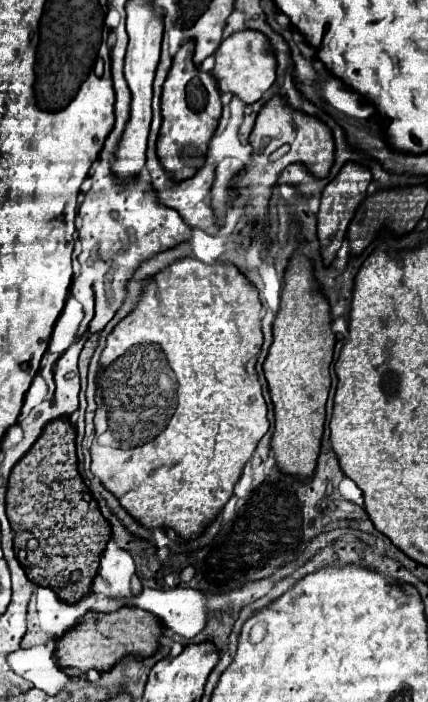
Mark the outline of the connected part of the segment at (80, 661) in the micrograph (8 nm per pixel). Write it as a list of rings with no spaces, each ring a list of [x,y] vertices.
[[[124,606],[112,614],[88,612],[78,628],[74,628],[74,632],[68,632],[68,636],[62,636],[62,640],[58,640],[56,658],[68,676],[84,676],[88,670],[108,672],[126,656],[134,656],[136,660],[150,658],[158,650],[160,636],[162,622],[158,616],[140,608]]]

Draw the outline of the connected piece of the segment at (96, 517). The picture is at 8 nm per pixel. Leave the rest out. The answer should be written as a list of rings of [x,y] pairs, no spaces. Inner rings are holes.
[[[68,420],[50,422],[30,452],[14,466],[8,480],[6,512],[14,530],[14,552],[32,582],[48,586],[56,594],[72,588],[76,590],[76,602],[92,592],[100,556],[112,538],[112,530],[82,482],[76,458],[76,430]],[[30,538],[38,540],[36,550],[26,546]],[[82,548],[84,560],[74,560]],[[76,570],[82,576],[74,582],[70,576]]]

